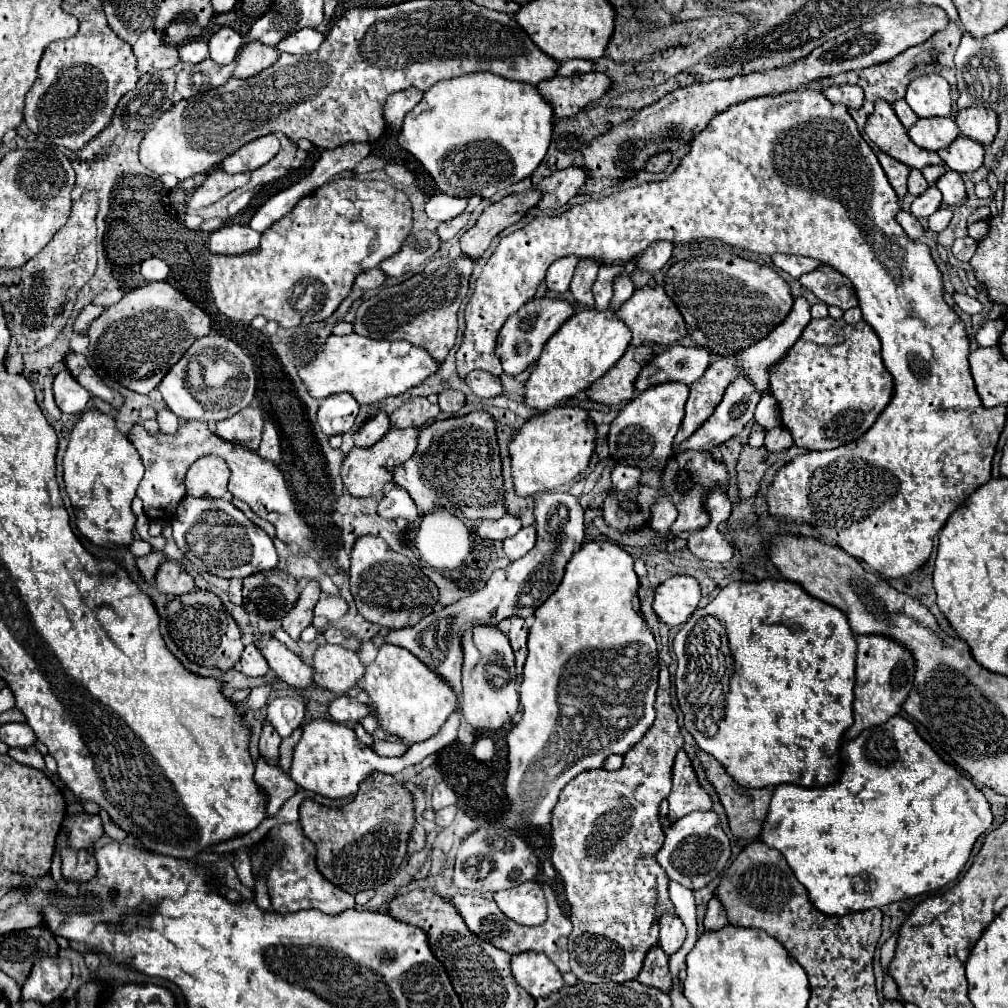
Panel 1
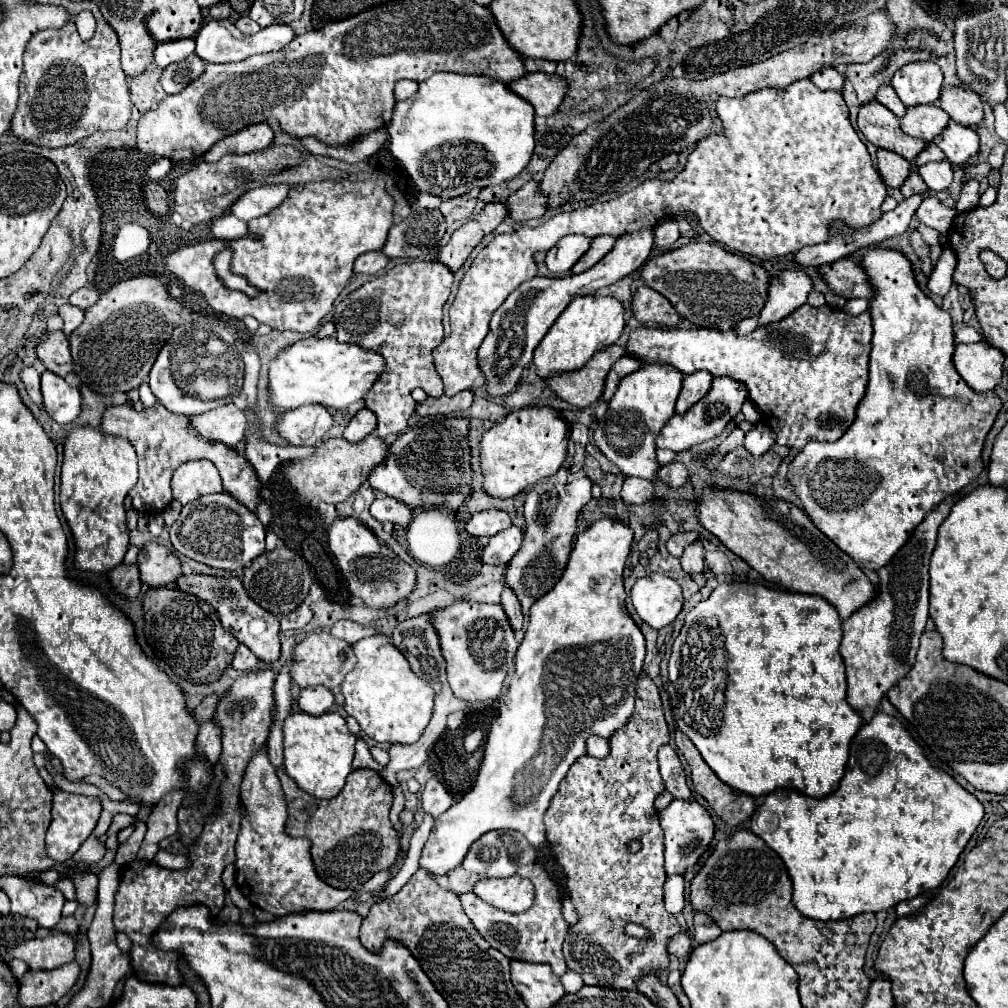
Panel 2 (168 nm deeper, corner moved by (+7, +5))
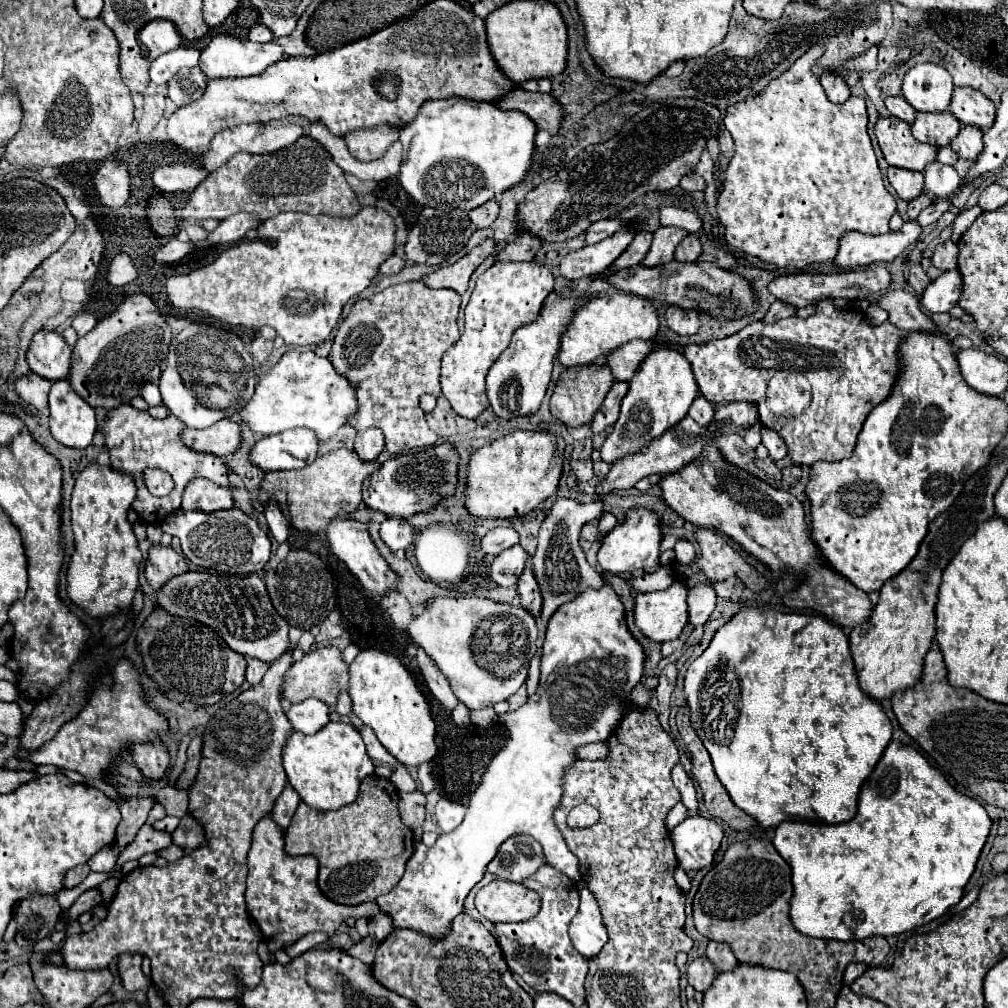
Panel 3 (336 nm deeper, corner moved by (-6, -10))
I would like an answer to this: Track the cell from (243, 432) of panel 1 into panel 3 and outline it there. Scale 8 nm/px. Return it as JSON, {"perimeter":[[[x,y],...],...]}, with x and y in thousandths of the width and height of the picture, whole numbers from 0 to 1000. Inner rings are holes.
{"perimeter":[[[221,416],[205,426],[184,426],[182,439],[193,447],[225,453],[231,451],[241,441],[239,422],[229,416]]]}

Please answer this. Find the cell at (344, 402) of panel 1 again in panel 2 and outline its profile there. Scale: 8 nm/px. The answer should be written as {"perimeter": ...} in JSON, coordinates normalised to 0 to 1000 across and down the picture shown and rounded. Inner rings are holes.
{"perimeter":[[[298,403],[274,417],[274,429],[288,442],[313,442],[329,423],[329,411],[321,403]]]}

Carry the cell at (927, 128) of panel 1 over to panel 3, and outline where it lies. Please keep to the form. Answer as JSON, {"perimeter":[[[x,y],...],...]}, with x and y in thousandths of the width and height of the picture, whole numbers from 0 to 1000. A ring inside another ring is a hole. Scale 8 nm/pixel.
{"perimeter":[[[910,112],[908,122],[904,124],[906,136],[914,142],[922,142],[926,146],[938,146],[951,132],[951,120],[943,112]]]}

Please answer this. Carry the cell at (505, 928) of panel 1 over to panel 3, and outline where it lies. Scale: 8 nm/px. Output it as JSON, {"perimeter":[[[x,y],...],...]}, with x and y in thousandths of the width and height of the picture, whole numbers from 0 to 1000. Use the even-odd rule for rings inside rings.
{"perimeter":[[[545,858],[537,860],[537,864],[533,864],[533,868],[527,868],[519,878],[537,888],[537,904],[529,912],[519,916],[489,916],[499,951],[505,961],[531,983],[553,985],[574,999],[580,993],[578,975],[582,967],[582,951],[568,939],[563,926],[564,916],[574,900],[572,878]]]}

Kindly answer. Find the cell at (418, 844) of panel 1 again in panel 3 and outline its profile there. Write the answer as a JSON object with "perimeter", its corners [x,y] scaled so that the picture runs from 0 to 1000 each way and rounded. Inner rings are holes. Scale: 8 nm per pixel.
{"perimeter":[[[416,785],[400,787],[396,795],[396,807],[398,807],[398,814],[404,820],[408,822],[418,820],[422,814],[422,789]]]}

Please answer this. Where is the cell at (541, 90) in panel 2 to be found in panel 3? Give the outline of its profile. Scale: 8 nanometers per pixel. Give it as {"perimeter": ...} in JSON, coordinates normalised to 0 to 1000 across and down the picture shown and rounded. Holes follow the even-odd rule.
{"perimeter":[[[511,86],[507,94],[501,94],[493,106],[497,108],[509,108],[525,114],[535,128],[545,130],[547,134],[553,134],[559,120],[559,104],[547,94],[547,92],[527,92],[517,86]]]}

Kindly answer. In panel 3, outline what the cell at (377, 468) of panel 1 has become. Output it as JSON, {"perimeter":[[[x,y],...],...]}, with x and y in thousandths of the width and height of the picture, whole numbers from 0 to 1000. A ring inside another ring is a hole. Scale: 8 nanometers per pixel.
{"perimeter":[[[334,445],[318,451],[303,465],[297,467],[267,467],[261,477],[261,487],[257,491],[263,501],[267,493],[273,493],[279,501],[281,511],[297,527],[318,527],[330,513],[342,513],[358,503],[358,479],[376,465],[376,457],[358,457],[346,445]]]}

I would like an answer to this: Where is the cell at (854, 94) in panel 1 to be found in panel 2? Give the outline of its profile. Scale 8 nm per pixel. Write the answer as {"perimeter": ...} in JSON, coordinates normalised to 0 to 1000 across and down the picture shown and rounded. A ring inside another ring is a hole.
{"perimeter":[[[817,67],[806,73],[804,77],[813,89],[833,89],[837,85],[837,75],[827,67]]]}

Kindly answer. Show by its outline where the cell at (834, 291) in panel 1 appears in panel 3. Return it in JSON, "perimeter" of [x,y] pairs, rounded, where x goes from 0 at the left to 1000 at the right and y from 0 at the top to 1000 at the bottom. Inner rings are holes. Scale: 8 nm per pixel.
{"perimeter":[[[880,289],[870,299],[872,305],[876,305],[882,311],[882,318],[898,328],[926,328],[928,320],[914,311],[910,297],[900,289]]]}

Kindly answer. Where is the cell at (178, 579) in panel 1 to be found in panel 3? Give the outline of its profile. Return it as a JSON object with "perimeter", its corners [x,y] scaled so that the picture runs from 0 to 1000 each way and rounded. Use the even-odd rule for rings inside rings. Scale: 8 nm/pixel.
{"perimeter":[[[162,541],[150,543],[150,549],[144,561],[144,572],[154,586],[158,586],[168,574],[182,570],[186,566],[188,563],[180,549],[174,549],[170,543],[162,543]]]}

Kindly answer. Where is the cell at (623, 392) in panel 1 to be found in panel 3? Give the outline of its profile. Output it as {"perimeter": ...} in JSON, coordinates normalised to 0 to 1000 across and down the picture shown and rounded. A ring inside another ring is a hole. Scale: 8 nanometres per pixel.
{"perimeter":[[[588,360],[584,364],[561,366],[557,370],[555,378],[551,380],[551,388],[547,392],[547,410],[549,410],[549,414],[559,418],[563,424],[576,424],[576,422],[586,420],[588,412],[596,404],[596,400],[598,400],[600,392],[604,390],[604,386],[608,384],[608,380],[610,380],[610,376],[608,376],[608,370],[602,362]]]}

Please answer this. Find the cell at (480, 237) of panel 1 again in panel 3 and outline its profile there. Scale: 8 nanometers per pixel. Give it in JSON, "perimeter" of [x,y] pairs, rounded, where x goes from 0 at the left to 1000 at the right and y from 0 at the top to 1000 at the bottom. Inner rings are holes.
{"perimeter":[[[491,237],[477,239],[473,245],[469,245],[453,261],[430,269],[422,277],[422,283],[426,283],[426,285],[445,285],[445,287],[451,287],[455,293],[459,293],[463,289],[467,271],[491,249],[491,245],[493,245],[493,239]]]}

